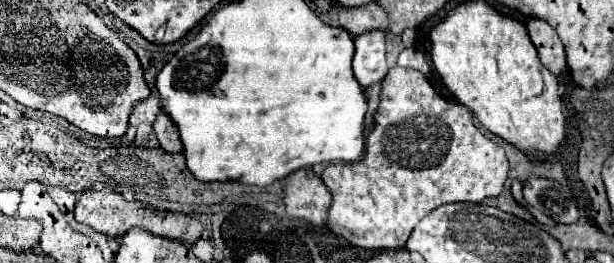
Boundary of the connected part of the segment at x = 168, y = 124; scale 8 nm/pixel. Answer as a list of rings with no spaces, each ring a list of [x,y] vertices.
[[[161,110],[155,120],[155,134],[161,142],[161,148],[167,152],[183,152],[183,142],[179,140],[179,130],[175,128],[175,122]]]

